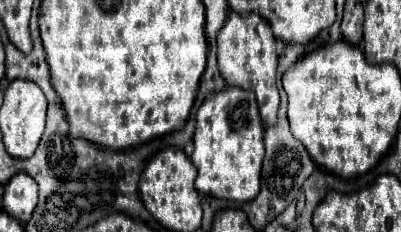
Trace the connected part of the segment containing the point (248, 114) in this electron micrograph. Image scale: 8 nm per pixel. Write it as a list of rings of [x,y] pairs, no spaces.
[[[226,87],[224,91],[208,95],[196,115],[192,153],[192,163],[196,167],[196,189],[218,199],[252,201],[260,191],[260,169],[264,159],[262,139],[264,125],[258,113],[256,95],[252,91]]]

